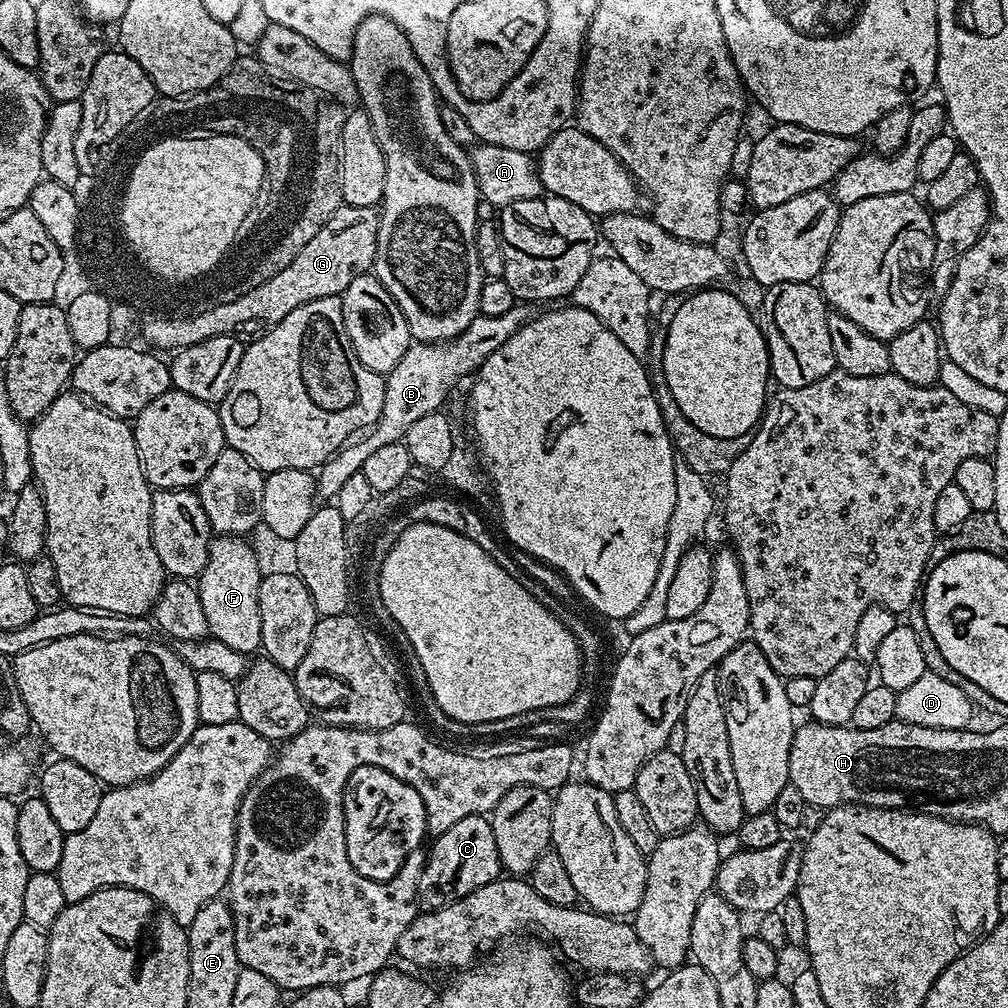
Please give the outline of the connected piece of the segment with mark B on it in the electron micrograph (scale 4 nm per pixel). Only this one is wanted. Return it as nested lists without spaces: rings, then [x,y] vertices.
[[[517,302],[513,308],[506,310],[506,314],[476,316],[474,322],[470,322],[470,326],[466,326],[466,330],[462,330],[453,340],[443,340],[441,344],[409,344],[406,354],[398,358],[398,366],[386,374],[382,414],[376,423],[339,448],[315,473],[317,497],[324,502],[331,501],[350,479],[350,474],[363,469],[366,458],[370,458],[374,450],[401,443],[418,418],[441,411],[445,407],[444,399],[451,394],[452,387],[463,376],[471,377],[482,366],[482,362],[486,362],[486,358],[490,358],[490,354],[494,354],[494,350],[498,350],[506,338],[510,338],[510,334],[517,332],[527,320],[532,319],[532,308],[531,303]]]

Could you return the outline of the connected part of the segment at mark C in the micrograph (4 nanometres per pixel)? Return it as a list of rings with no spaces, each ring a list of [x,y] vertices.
[[[487,815],[462,818],[462,822],[454,822],[454,826],[450,826],[450,830],[446,830],[431,842],[433,843],[432,849],[427,849],[424,873],[418,882],[418,890],[416,891],[420,912],[438,910],[443,904],[461,900],[466,894],[501,879],[502,869],[500,867],[500,855],[498,854],[498,842],[494,842],[492,822]]]

